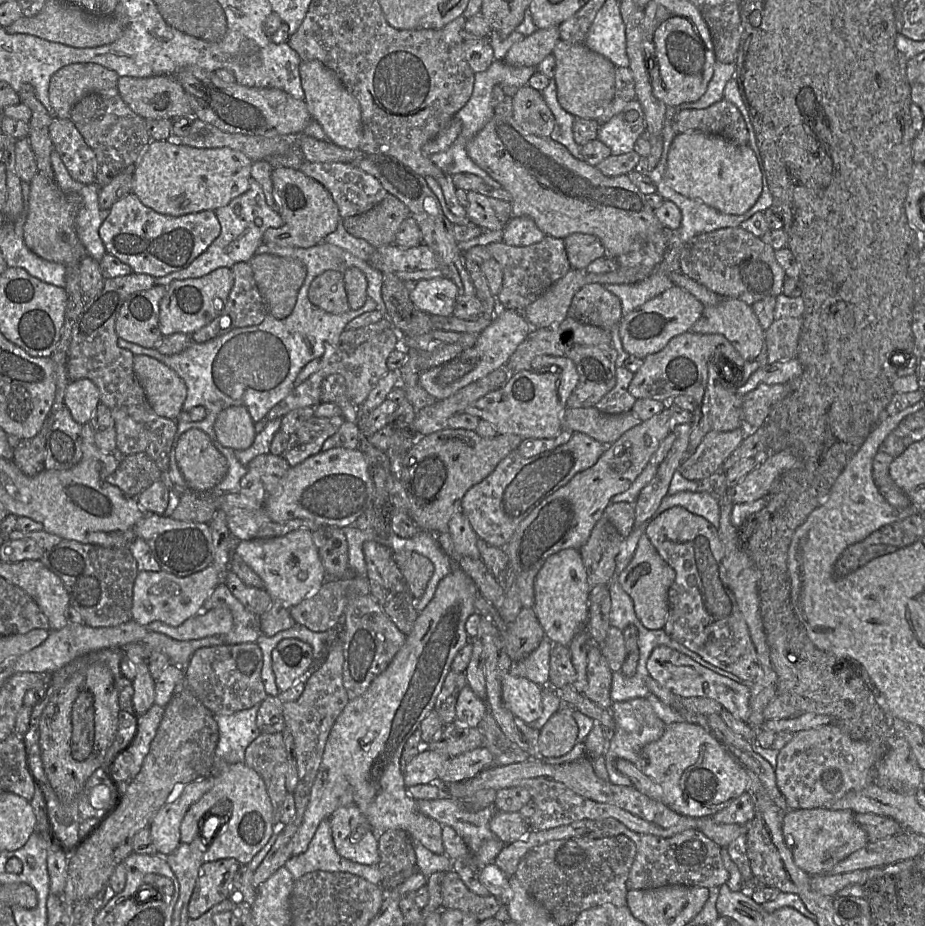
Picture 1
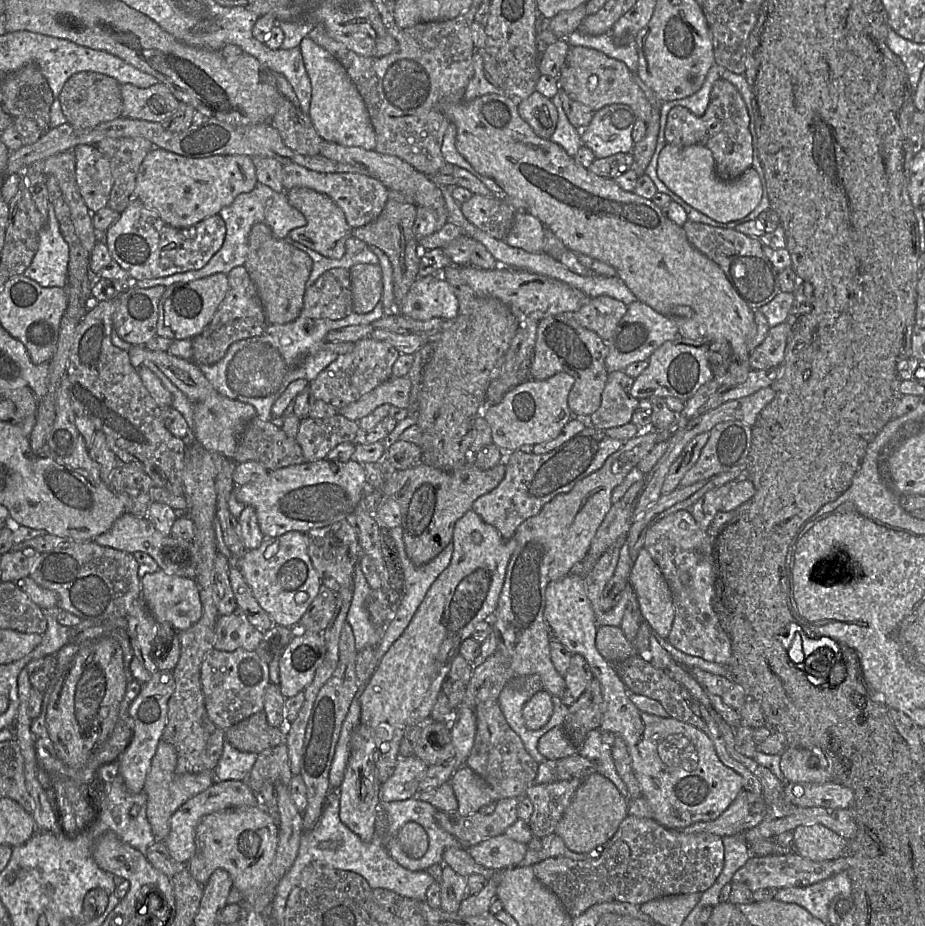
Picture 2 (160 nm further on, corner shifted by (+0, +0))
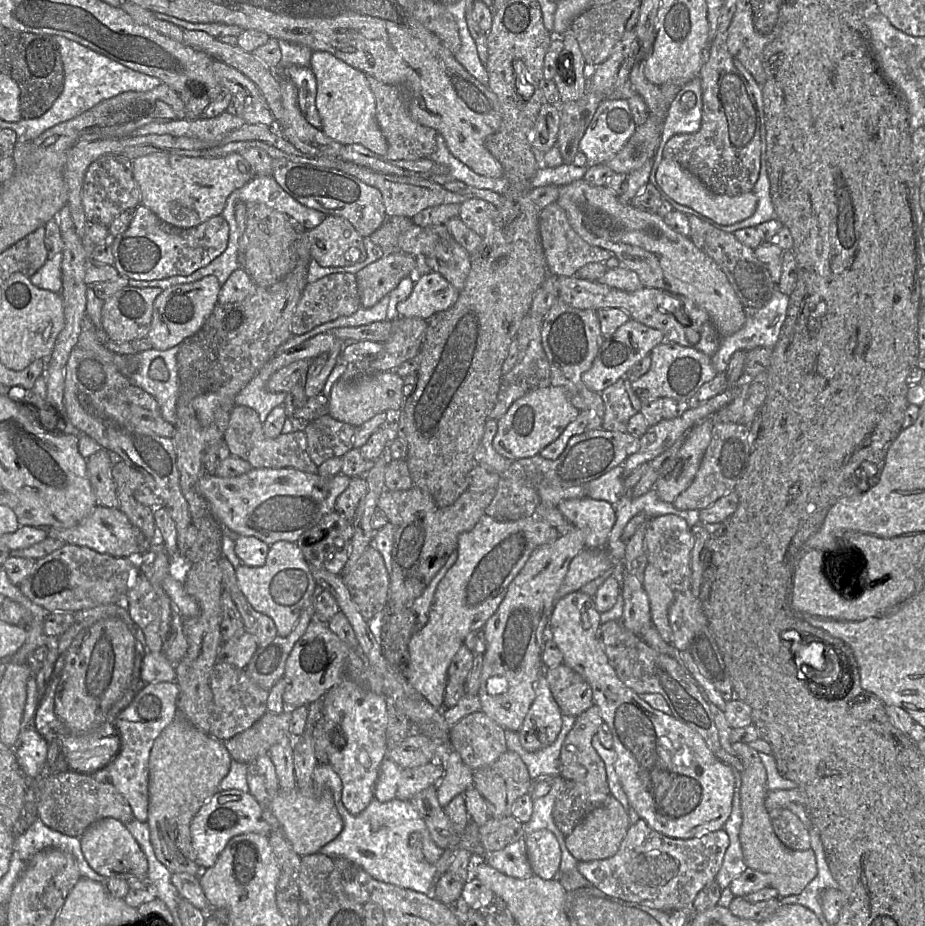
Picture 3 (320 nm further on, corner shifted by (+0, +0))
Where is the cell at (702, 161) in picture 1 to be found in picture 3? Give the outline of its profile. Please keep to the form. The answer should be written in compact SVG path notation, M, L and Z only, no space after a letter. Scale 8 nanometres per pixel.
M664 158L656 172L656 180L663 191L677 203L692 208L720 225L733 225L751 217L757 207L757 198L753 192L738 196L719 195L710 191L695 175L679 163Z

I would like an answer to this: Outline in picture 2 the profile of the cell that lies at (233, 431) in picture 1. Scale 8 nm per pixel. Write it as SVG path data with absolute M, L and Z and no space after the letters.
M132 345L128 350L131 364L138 368L144 362L153 362L182 391L194 406L194 427L192 430L195 441L206 450L233 459L239 437L245 427L257 417L255 407L249 403L233 400L217 392L199 366L192 361L175 357L163 351L151 351L145 346Z

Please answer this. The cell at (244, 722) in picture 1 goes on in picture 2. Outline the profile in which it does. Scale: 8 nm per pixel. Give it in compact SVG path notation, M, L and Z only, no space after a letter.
M224 737L222 754L213 771L214 776L218 781L244 781L256 759L257 754L237 750Z

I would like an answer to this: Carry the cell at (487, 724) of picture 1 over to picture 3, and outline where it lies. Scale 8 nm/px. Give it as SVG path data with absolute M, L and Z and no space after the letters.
M507 750L491 765L473 771L473 786L493 806L496 818L512 815L515 801L530 793L532 779L521 757Z

